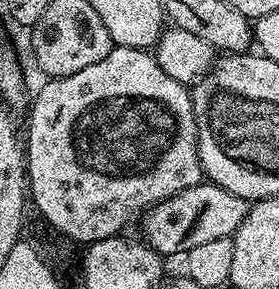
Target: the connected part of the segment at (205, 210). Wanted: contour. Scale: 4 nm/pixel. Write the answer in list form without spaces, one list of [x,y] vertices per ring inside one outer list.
[[[200,183],[151,206],[142,218],[143,229],[147,232],[146,244],[156,253],[179,253],[185,255],[200,243],[209,243],[209,239],[232,238],[247,214],[249,203],[241,195],[233,195],[233,191],[225,191],[225,187]]]

